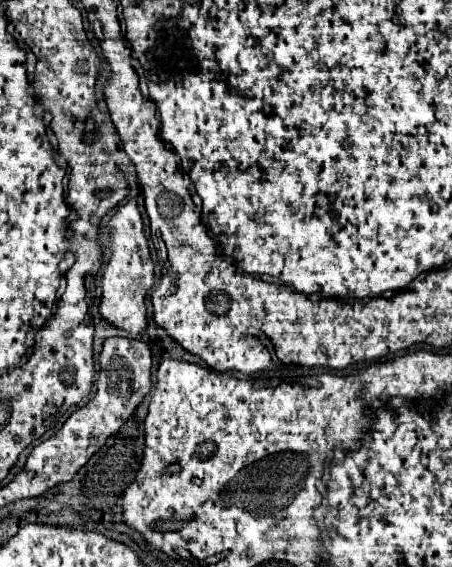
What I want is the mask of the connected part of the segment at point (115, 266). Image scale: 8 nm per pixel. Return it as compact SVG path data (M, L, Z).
M132 199L130 203L118 207L116 215L108 223L110 231L110 261L102 275L102 299L100 299L100 315L112 325L138 335L146 329L146 307L144 297L154 283L154 263L150 259L148 241L142 229L142 217L138 211L138 203Z

